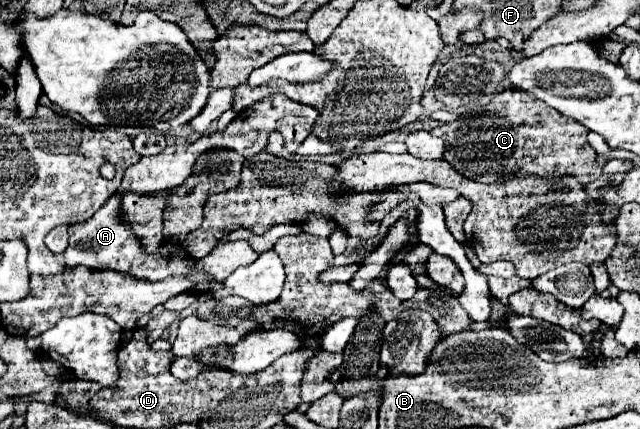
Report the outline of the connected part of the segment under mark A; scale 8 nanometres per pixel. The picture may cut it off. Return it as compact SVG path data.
M111 196L89 220L81 224L69 226L69 246L63 252L65 264L69 268L85 266L89 270L117 270L134 274L137 278L160 281L168 276L191 276L191 280L207 280L201 272L191 272L191 264L195 262L181 246L177 244L163 244L159 252L147 254L135 236L131 236L131 228L119 216L119 200L121 196Z

